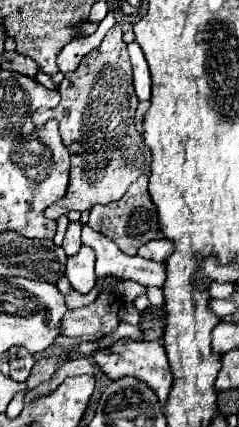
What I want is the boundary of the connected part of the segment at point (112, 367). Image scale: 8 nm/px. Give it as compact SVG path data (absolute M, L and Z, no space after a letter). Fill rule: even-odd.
M123 338L123 340L117 340L115 344L111 344L109 348L95 350L91 354L91 358L95 358L95 364L111 380L117 380L121 376L135 376L139 380L145 380L161 398L161 406L165 404L171 384L173 384L173 376L171 376L167 354L165 354L165 348L161 346L161 342L135 342L135 340Z

